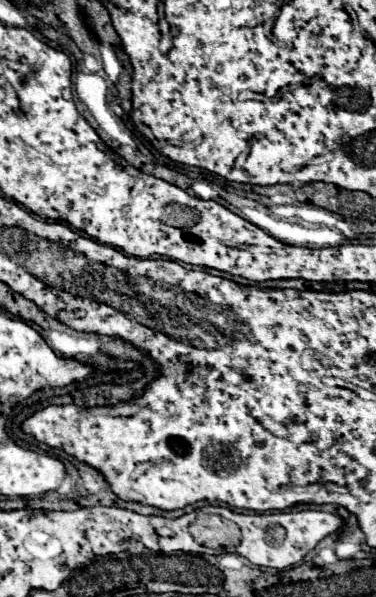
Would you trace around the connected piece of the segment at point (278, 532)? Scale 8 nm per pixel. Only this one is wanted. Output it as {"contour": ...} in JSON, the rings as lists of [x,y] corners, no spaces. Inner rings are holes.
{"contour":[[[220,507],[224,517],[230,517],[240,531],[242,541],[236,547],[236,553],[246,557],[250,563],[260,567],[274,567],[274,569],[288,569],[304,559],[306,553],[310,553],[320,539],[324,539],[330,533],[336,533],[342,529],[344,519],[334,513],[326,511],[278,511],[278,513],[236,513],[228,507]]]}

